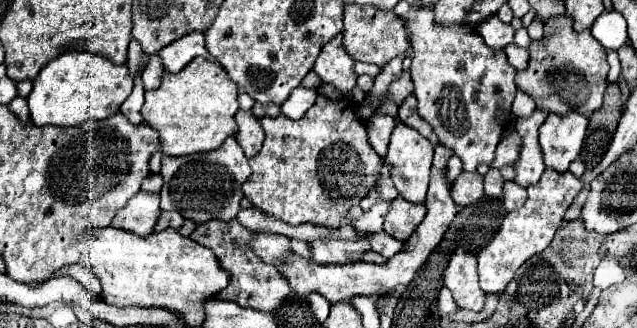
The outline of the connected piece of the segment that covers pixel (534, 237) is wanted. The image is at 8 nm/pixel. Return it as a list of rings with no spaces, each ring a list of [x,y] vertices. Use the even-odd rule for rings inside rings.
[[[546,169],[542,179],[536,185],[528,187],[528,199],[522,207],[510,211],[502,225],[500,231],[496,233],[496,237],[478,251],[476,259],[478,259],[478,275],[480,275],[480,289],[484,293],[502,293],[506,289],[506,285],[510,283],[510,279],[514,277],[516,269],[530,259],[536,253],[542,253],[548,243],[552,241],[556,229],[560,227],[566,209],[572,205],[574,197],[586,187],[588,179],[586,177],[576,177],[570,171],[566,173],[558,173],[558,171],[550,171]]]

